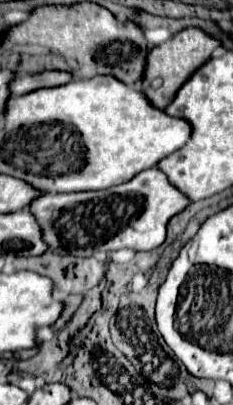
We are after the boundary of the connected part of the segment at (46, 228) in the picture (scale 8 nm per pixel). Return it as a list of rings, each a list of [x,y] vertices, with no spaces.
[[[147,169],[137,173],[127,183],[105,191],[39,195],[29,203],[29,211],[41,227],[43,241],[51,253],[69,253],[91,257],[95,251],[151,251],[165,241],[167,221],[189,205],[185,197],[165,179],[161,171]]]

